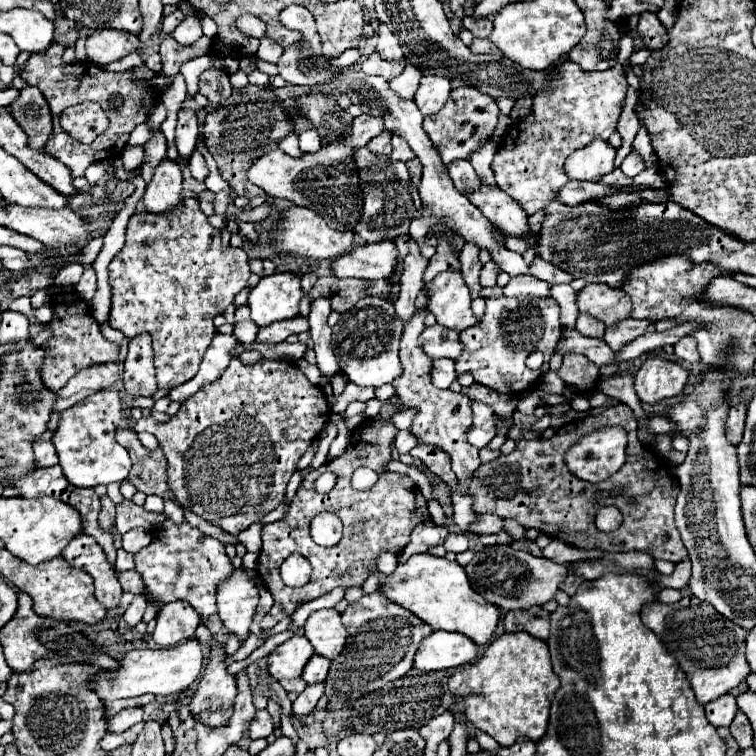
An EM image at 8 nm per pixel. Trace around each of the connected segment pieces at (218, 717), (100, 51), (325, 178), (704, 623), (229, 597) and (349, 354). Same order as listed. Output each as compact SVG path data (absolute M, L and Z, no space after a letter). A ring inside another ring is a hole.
M220 643L212 645L208 659L208 669L190 701L190 711L202 719L204 725L224 725L230 719L238 693L236 679L226 671L226 653Z
M96 29L86 41L88 61L96 65L108 65L134 53L140 41L136 35L118 29Z
M362 113L352 121L352 131L346 139L330 141L328 147L322 147L314 155L304 155L302 159L294 159L284 151L274 149L256 159L254 165L250 165L248 179L254 185L262 187L268 197L284 197L300 207L310 207L320 217L324 217L332 229L338 231L352 229L354 221L358 221L360 217L360 207L362 207L362 195L358 193L358 175L356 175L358 169L352 163L352 149L366 145L372 137L382 133L384 117L386 113L376 117Z
M694 595L680 599L672 605L650 601L648 605L642 607L640 615L642 623L658 635L658 639L678 661L700 705L706 705L716 697L730 693L730 689L734 689L750 673L750 665L744 655L746 631L736 623L728 621L726 617L722 617L706 601L700 601Z
M234 569L230 581L224 581L218 589L218 617L224 627L240 641L250 635L250 623L258 607L258 589L246 577L244 569Z
M364 297L352 309L342 313L340 321L332 327L332 349L348 381L368 387L392 383L402 373L398 357L402 327L404 323L396 315L394 305L382 297Z

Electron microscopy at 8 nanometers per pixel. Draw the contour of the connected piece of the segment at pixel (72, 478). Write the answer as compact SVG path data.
M98 391L86 397L82 403L60 413L60 425L54 431L54 445L60 457L60 467L66 479L76 487L110 485L124 481L130 471L128 451L114 439L114 433L122 421L122 401L116 391Z

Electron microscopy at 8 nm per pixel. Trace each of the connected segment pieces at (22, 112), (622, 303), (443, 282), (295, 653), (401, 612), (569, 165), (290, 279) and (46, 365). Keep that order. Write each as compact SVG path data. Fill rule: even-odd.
M26 87L10 105L10 111L24 133L30 137L30 145L34 145L34 149L42 149L52 135L52 117L44 95L36 87Z
M588 283L582 291L578 291L576 305L580 313L600 319L606 327L628 319L632 309L630 295L626 295L624 289L614 289L604 283Z
M444 271L428 285L430 305L428 311L436 315L436 321L454 331L462 331L478 323L470 307L470 291L460 273Z
M292 637L270 653L268 671L278 681L298 679L302 677L302 671L312 655L314 655L314 647L306 637Z
M382 589L350 603L342 613L342 623L348 629L346 647L332 661L328 679L324 681L324 695L328 697L328 705L322 729L328 737L338 735L344 729L344 723L352 719L354 703L358 699L382 689L390 681L404 677L414 667L418 645L432 633L430 625L420 621L420 617L388 601Z
M594 137L590 145L578 149L566 159L566 173L570 179L598 181L602 175L614 169L616 149L600 137Z
M274 273L262 277L248 295L248 307L252 311L250 317L258 327L296 317L302 295L300 275L296 273Z
M74 291L62 293L62 297L54 297L52 301L56 305L54 317L50 321L54 335L42 345L46 349L46 357L44 357L44 363L40 367L40 373L42 373L44 385L48 389L58 391L80 369L100 365L100 363L108 363L108 361L118 361L118 345L112 343L112 341L106 341L100 335L98 323L88 313L84 313L84 301L78 301Z

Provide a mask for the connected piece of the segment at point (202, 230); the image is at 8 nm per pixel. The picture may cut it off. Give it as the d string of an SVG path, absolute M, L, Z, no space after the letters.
M189 198L184 201L184 207L182 209L176 209L174 217L158 217L154 213L134 213L128 221L128 229L126 229L126 243L122 247L122 251L110 261L108 265L110 269L110 287L112 287L112 307L110 307L110 327L114 329L120 329L126 337L134 337L138 333L152 333L154 337L154 367L156 367L156 379L158 379L158 387L170 387L170 385L178 385L180 379L182 383L186 383L190 377L194 377L194 373L198 373L198 365L202 361L202 353L206 351L206 345L210 345L212 337L216 335L216 327L212 323L212 319L216 315L220 315L236 297L238 291L242 291L248 283L248 277L250 277L250 265L248 265L248 255L242 247L232 247L228 245L224 249L222 241L220 241L220 229L212 227L208 223L208 217L202 215L202 209L200 209L199 201L196 198Z

